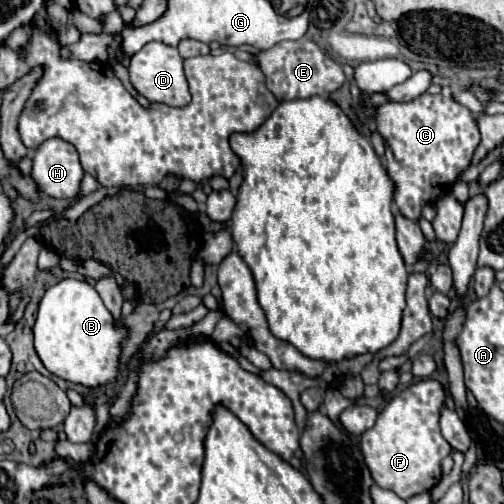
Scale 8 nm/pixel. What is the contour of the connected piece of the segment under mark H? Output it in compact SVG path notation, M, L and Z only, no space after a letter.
M62 138L42 142L32 156L32 180L40 192L52 198L74 198L78 194L84 170L78 152Z

